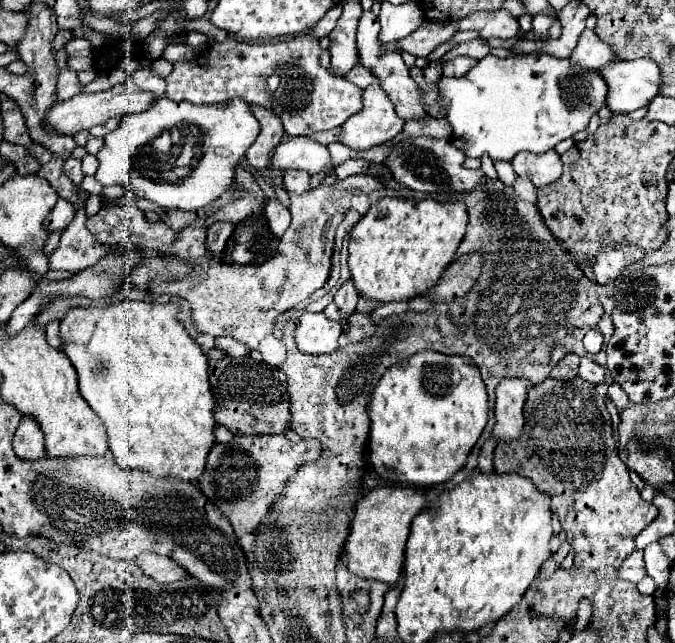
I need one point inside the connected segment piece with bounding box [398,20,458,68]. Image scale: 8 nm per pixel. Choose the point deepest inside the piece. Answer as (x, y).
(430, 35)

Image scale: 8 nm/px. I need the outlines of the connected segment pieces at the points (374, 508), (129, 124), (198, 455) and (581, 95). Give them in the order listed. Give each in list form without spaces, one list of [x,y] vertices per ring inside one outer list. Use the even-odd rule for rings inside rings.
[[[378,486],[362,496],[356,508],[358,510],[350,522],[346,542],[348,570],[360,578],[396,584],[402,574],[404,546],[410,532],[410,522],[416,514],[428,508],[426,496],[414,486]]]
[[[160,98],[150,110],[122,118],[118,128],[104,138],[104,148],[96,154],[100,166],[94,176],[104,186],[122,184],[126,180],[128,188],[140,198],[152,200],[168,210],[196,210],[208,206],[228,190],[234,180],[234,164],[242,162],[244,152],[256,140],[258,132],[260,124],[252,114],[250,104],[242,98],[200,106],[192,102],[172,102],[168,98]]]
[[[118,302],[104,310],[70,310],[60,322],[64,352],[78,372],[78,390],[104,422],[110,452],[124,470],[142,470],[154,478],[176,478],[196,484],[214,440],[214,396],[208,382],[208,358],[176,318],[178,306]]]
[[[530,52],[508,58],[496,58],[488,54],[486,58],[478,60],[478,64],[464,78],[452,80],[442,76],[438,84],[442,90],[442,106],[448,114],[446,118],[454,128],[452,144],[464,150],[464,154],[470,158],[490,156],[492,162],[512,162],[512,158],[522,150],[534,154],[552,150],[558,142],[572,138],[576,132],[586,130],[590,118],[606,106],[608,94],[608,86],[598,70],[586,70],[580,64],[572,64],[568,58],[556,58],[546,52]],[[456,90],[464,90],[464,94],[458,96]]]

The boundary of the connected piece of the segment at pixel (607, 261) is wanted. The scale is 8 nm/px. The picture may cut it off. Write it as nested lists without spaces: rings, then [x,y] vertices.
[[[632,246],[606,248],[604,252],[600,252],[600,256],[596,256],[596,264],[594,264],[596,282],[600,284],[614,282],[628,264],[640,262],[644,254],[646,252],[642,248],[632,248]]]

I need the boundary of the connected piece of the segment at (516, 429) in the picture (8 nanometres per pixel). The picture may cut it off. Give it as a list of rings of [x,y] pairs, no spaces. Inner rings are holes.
[[[508,378],[496,388],[496,424],[492,436],[498,442],[518,440],[524,428],[524,402],[528,394],[528,380]]]

